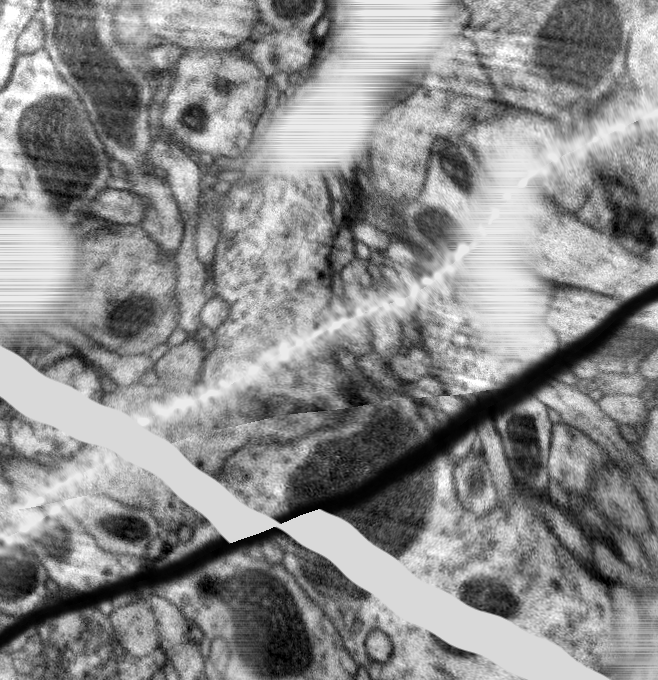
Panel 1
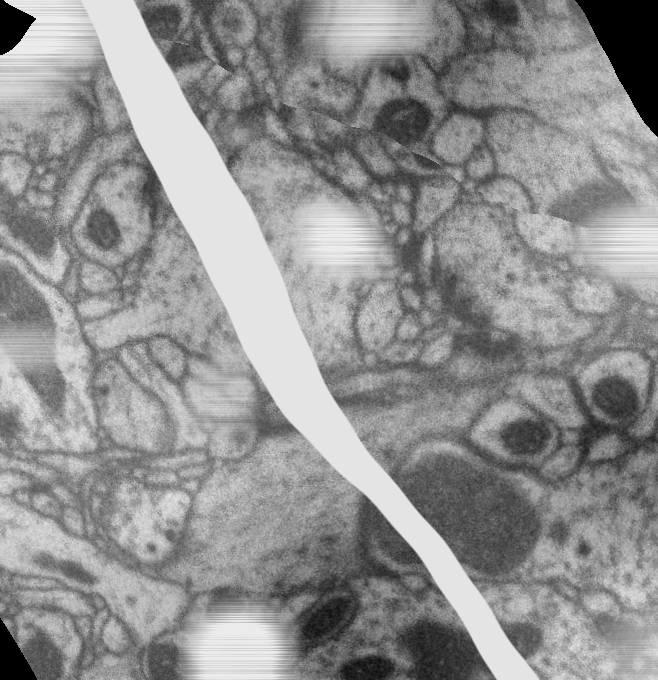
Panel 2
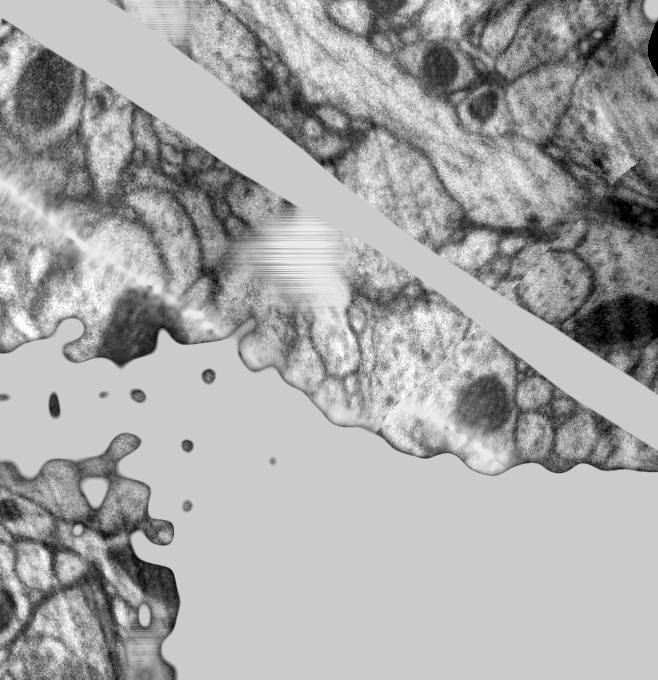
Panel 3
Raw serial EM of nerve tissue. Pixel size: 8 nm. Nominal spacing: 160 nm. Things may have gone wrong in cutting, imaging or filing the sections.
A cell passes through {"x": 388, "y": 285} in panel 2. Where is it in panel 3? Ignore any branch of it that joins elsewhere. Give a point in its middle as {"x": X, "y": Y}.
{"x": 304, "y": 367}

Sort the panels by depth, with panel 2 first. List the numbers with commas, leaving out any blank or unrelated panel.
2, 1, 3

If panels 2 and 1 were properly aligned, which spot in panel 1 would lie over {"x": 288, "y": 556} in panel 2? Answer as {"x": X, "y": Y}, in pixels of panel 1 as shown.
{"x": 218, "y": 464}

